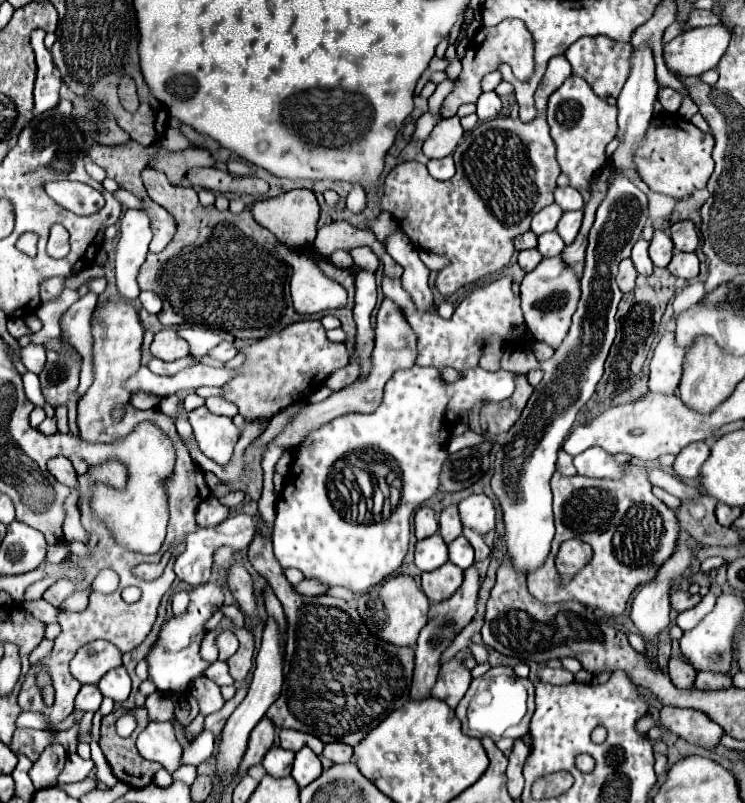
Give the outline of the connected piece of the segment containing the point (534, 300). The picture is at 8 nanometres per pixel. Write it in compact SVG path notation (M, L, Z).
M562 255L546 257L540 261L540 265L526 273L520 285L522 293L522 313L528 323L530 333L536 341L548 343L554 351L564 341L564 335L568 335L568 327L572 325L572 315L578 307L580 299L580 279L572 267L568 267L562 259Z

